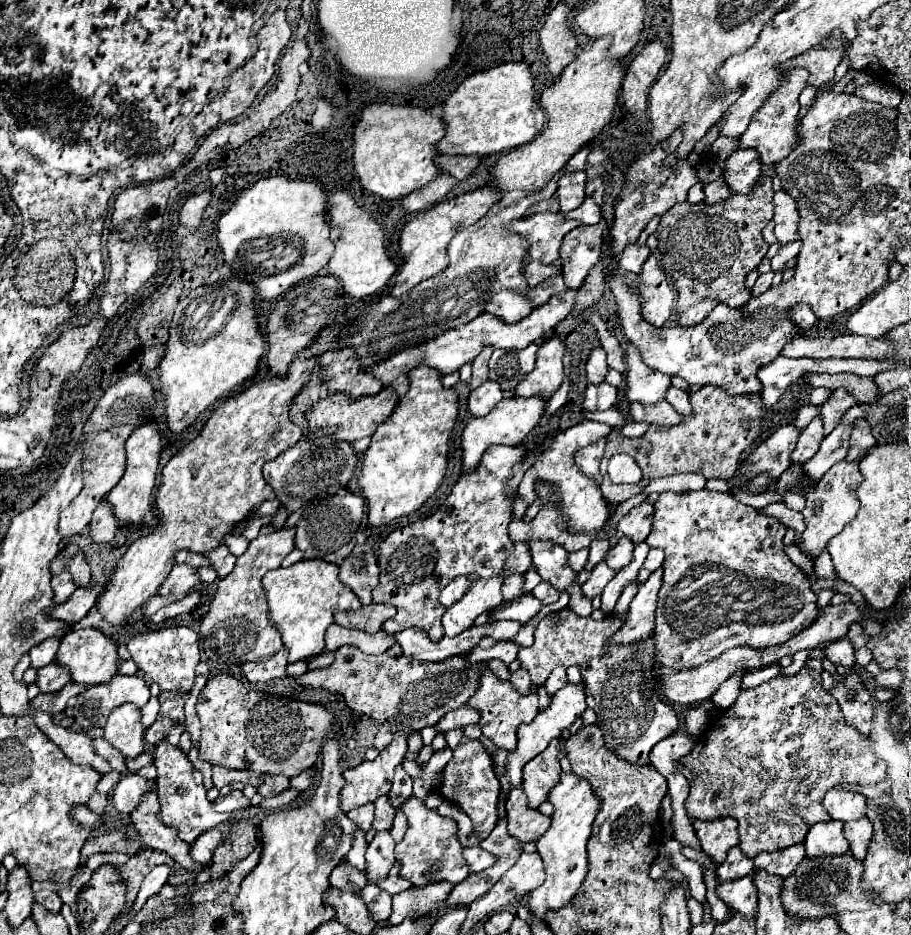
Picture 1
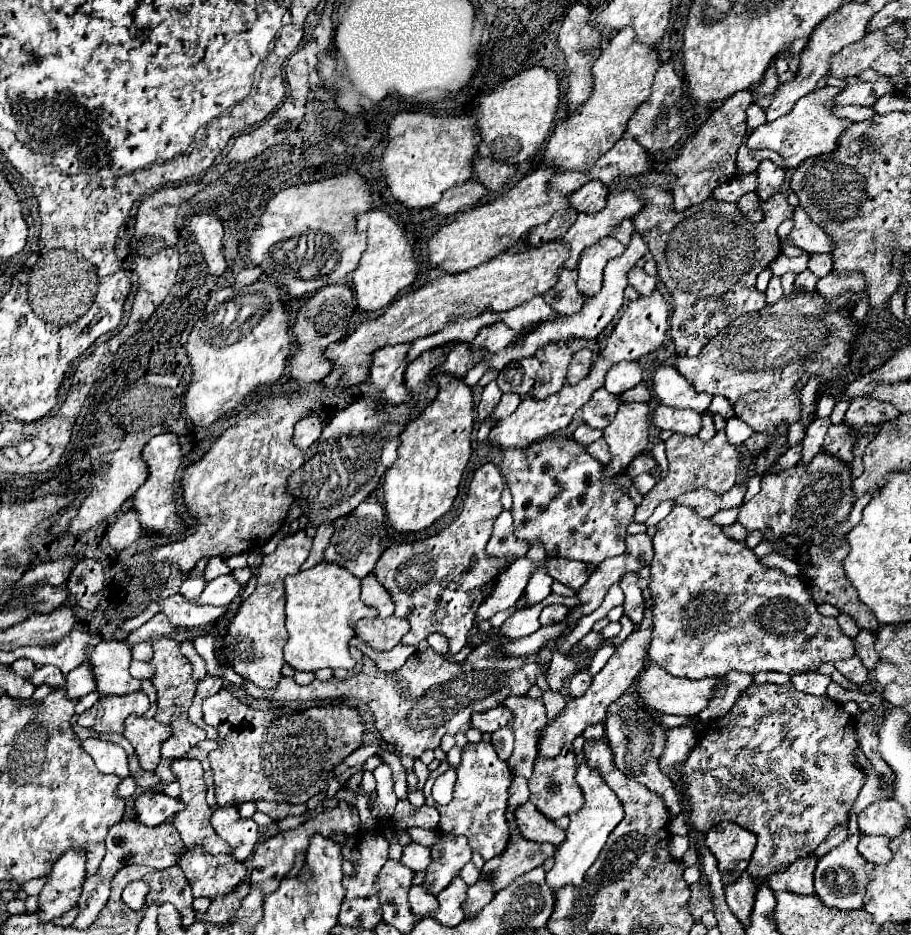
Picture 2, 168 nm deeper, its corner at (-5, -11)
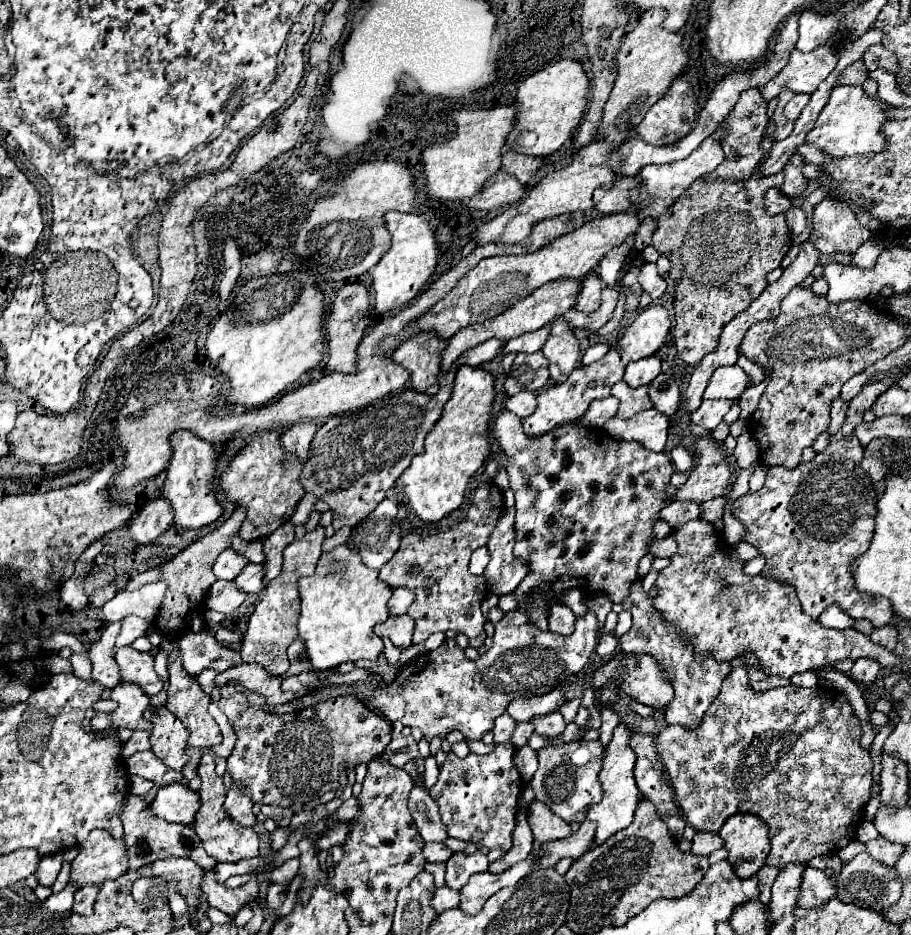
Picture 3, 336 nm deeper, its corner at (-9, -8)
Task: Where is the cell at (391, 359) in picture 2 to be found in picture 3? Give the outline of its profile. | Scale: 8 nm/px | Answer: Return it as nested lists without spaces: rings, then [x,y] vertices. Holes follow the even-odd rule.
[[[427,331],[411,335],[395,349],[393,359],[411,371],[411,387],[415,391],[425,395],[435,395],[439,391],[437,375],[441,369],[437,369],[437,365],[439,353],[443,353],[443,341],[445,339]]]

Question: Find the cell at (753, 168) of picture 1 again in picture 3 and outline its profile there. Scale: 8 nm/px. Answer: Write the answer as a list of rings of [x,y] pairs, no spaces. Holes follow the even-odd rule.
[[[793,155],[789,159],[789,163],[785,165],[783,173],[785,173],[785,183],[781,187],[781,191],[789,197],[799,197],[807,185],[809,185],[809,179],[803,175],[803,165],[805,165],[805,159],[801,155]]]

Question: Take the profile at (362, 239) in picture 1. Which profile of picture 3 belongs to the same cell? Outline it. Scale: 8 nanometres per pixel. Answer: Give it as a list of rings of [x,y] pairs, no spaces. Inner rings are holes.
[[[389,211],[385,215],[385,221],[393,239],[391,249],[381,257],[381,261],[371,271],[373,289],[375,289],[375,309],[379,313],[387,313],[395,307],[403,307],[411,303],[423,291],[439,261],[435,231],[421,215]]]

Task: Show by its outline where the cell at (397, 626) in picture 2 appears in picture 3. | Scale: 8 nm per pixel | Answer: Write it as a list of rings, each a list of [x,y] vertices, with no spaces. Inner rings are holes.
[[[409,615],[389,617],[385,623],[375,625],[375,633],[379,633],[379,637],[391,639],[399,649],[407,649],[413,645],[413,619]]]

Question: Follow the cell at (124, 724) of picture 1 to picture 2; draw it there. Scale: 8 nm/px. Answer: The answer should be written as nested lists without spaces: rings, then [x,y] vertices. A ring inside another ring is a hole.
[[[131,714],[125,720],[123,734],[133,744],[141,768],[153,770],[161,760],[161,740],[171,736],[171,728],[167,728],[167,724],[159,724],[157,720],[147,720],[143,716]]]

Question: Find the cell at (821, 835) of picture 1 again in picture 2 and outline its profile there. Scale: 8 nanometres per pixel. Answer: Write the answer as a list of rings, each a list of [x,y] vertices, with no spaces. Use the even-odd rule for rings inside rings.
[[[853,834],[819,858],[815,870],[815,892],[825,906],[833,906],[841,910],[857,910],[863,906],[867,874],[873,870],[873,864],[863,860],[863,856],[857,852],[857,842],[859,842],[859,834]]]

